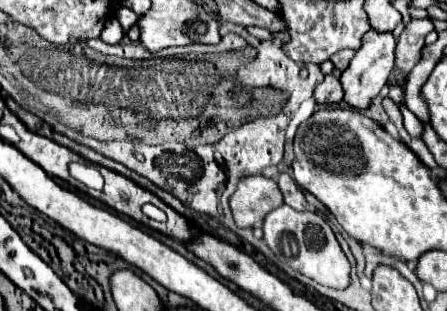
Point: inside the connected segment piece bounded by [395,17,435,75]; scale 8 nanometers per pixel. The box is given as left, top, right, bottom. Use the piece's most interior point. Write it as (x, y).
(409, 46)

